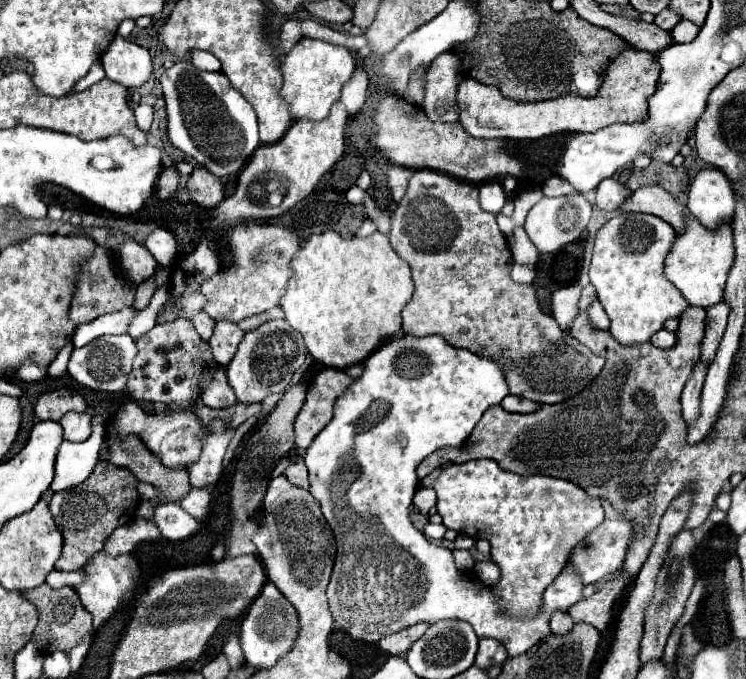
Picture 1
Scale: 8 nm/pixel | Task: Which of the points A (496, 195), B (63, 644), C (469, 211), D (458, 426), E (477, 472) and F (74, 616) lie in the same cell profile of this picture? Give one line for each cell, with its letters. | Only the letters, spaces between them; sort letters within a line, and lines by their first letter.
A
B F
C
D
E

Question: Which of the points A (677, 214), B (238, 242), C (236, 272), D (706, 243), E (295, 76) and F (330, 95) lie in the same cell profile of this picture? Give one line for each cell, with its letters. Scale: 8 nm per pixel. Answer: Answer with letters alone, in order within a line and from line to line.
A
B C
D
E F

